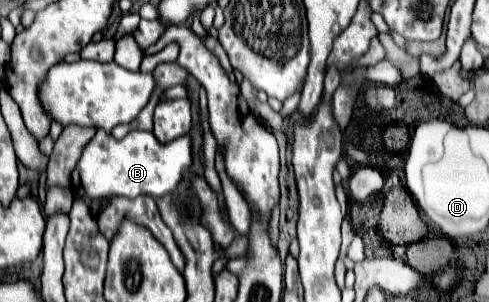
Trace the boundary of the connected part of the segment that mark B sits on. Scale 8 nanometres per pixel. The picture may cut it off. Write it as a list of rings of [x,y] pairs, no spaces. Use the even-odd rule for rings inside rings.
[[[102,129],[96,131],[96,137],[84,147],[82,157],[72,173],[72,189],[80,197],[88,199],[110,199],[110,197],[128,197],[152,195],[162,197],[164,193],[176,191],[176,185],[192,167],[192,139],[184,135],[172,143],[160,143],[154,133],[132,131],[124,139],[114,139]]]

